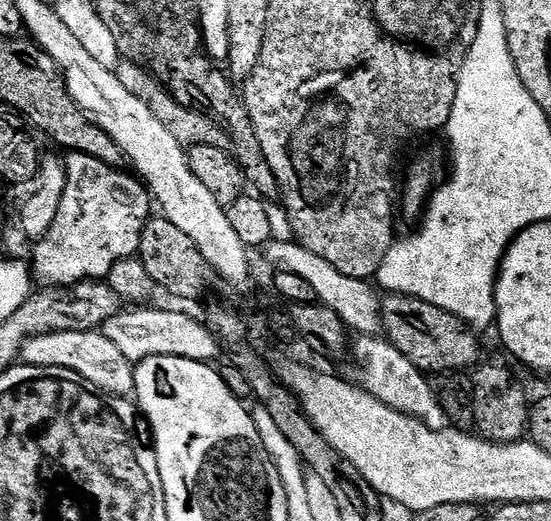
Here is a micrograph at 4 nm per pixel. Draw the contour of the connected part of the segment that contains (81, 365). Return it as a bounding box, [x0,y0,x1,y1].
[20,329,136,397]

